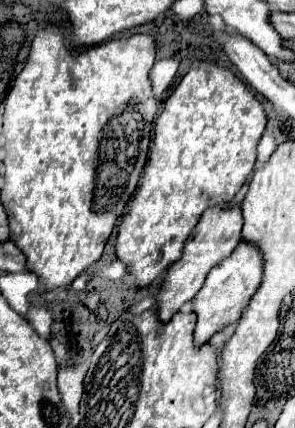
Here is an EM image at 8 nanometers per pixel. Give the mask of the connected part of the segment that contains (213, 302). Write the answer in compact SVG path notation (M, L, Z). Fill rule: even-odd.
M241 242L229 258L221 260L215 268L211 268L203 288L191 300L191 310L197 314L197 326L193 332L195 346L207 344L215 332L239 320L243 308L249 304L251 296L259 288L261 276L263 276L263 256L255 246L245 242Z

